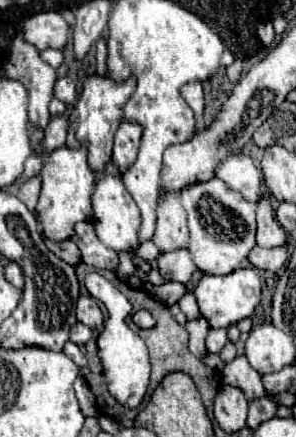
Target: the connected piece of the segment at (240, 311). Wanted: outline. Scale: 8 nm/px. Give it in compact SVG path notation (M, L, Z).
M237 268L227 276L203 274L193 294L201 314L211 322L211 328L229 328L255 312L255 306L261 300L261 278L253 268Z

